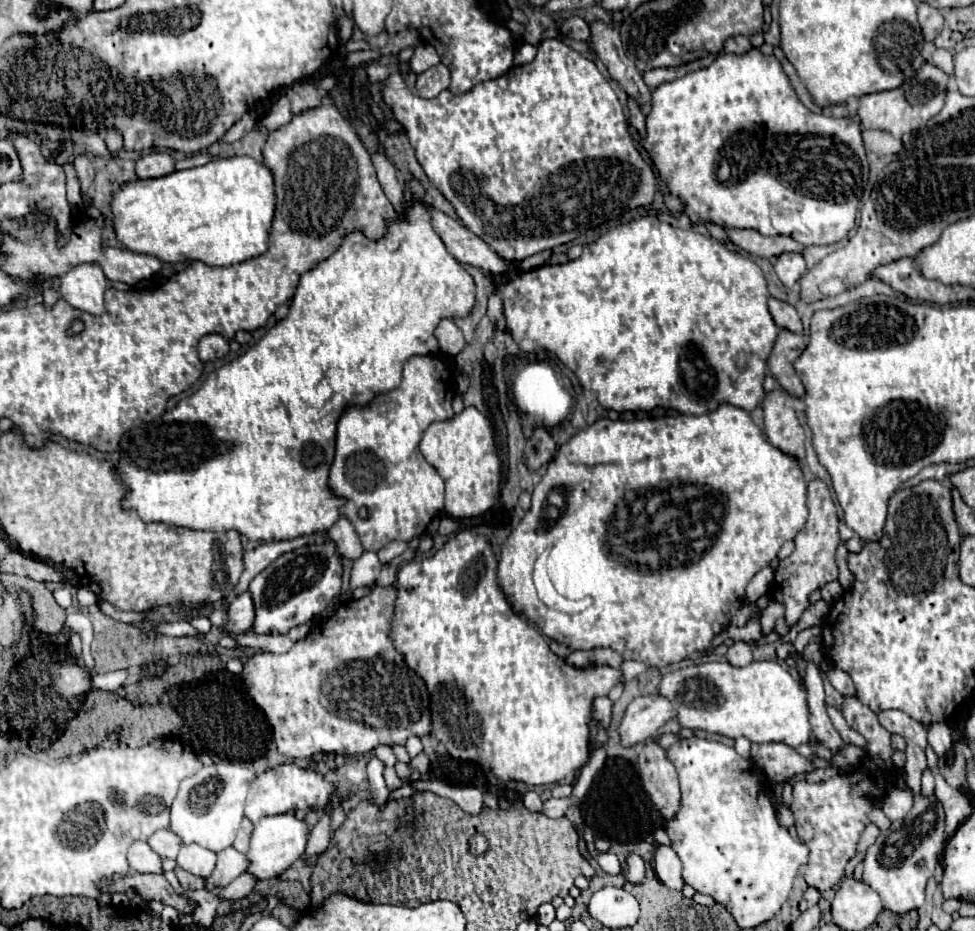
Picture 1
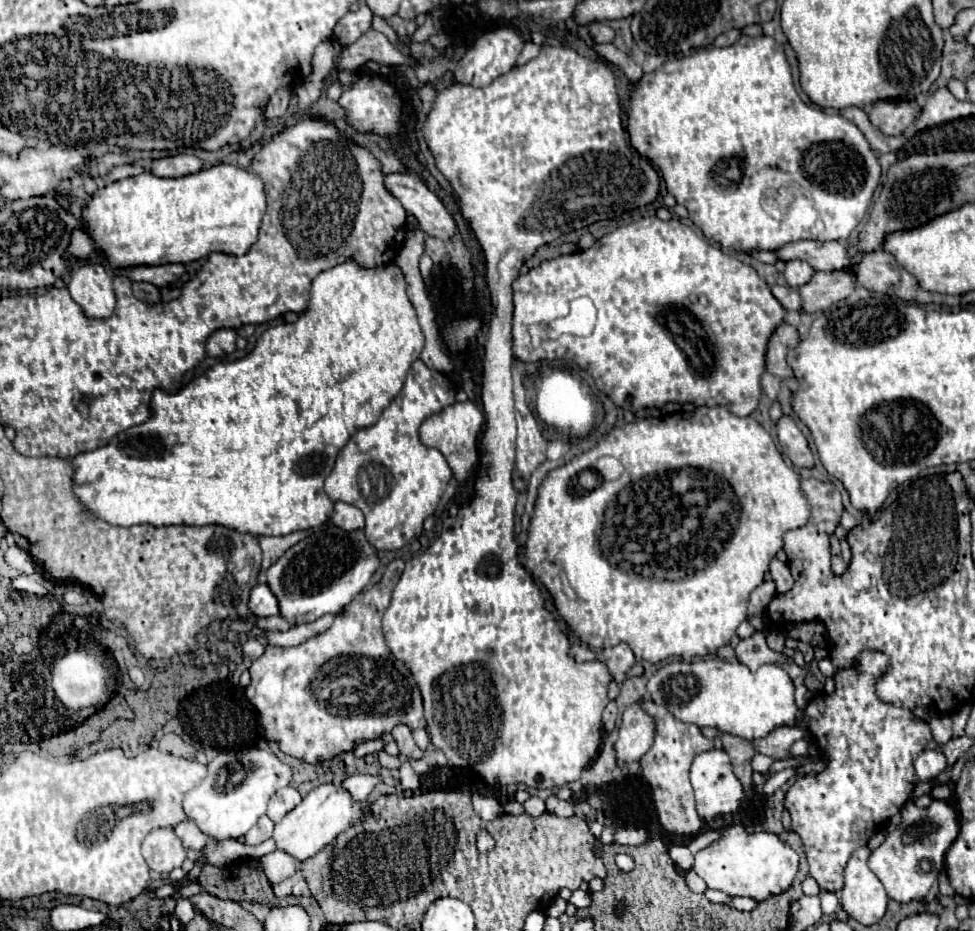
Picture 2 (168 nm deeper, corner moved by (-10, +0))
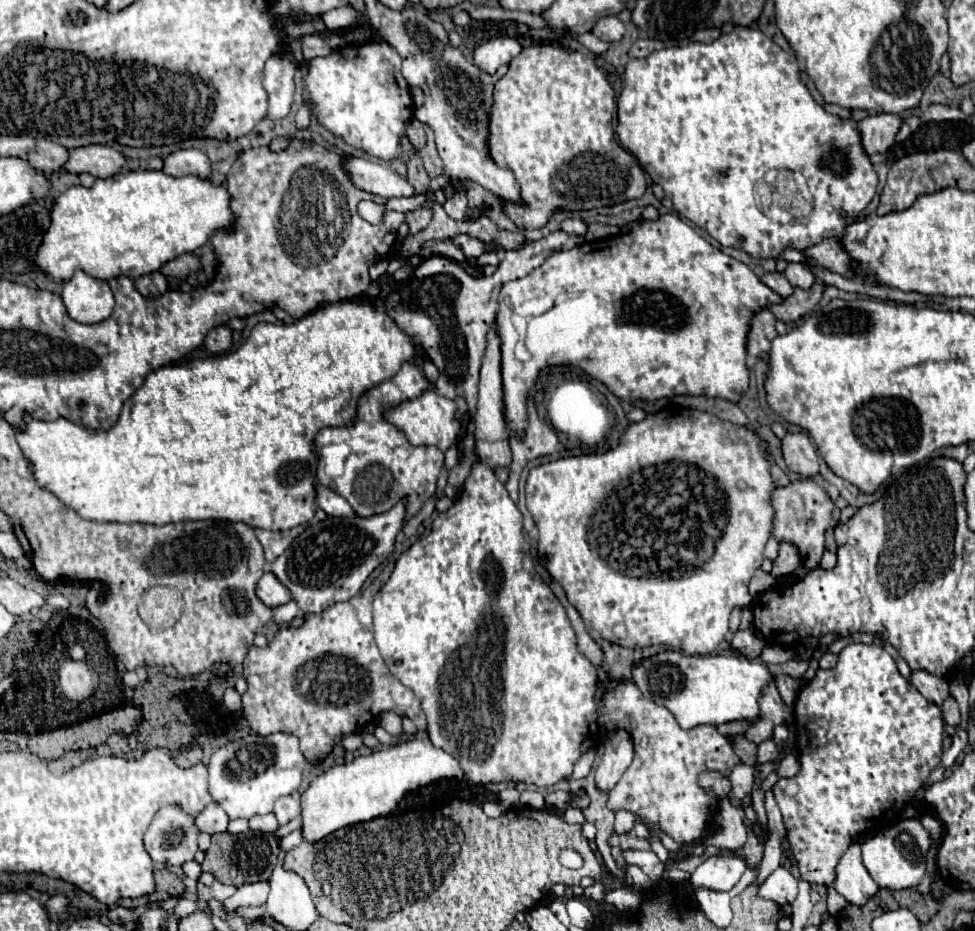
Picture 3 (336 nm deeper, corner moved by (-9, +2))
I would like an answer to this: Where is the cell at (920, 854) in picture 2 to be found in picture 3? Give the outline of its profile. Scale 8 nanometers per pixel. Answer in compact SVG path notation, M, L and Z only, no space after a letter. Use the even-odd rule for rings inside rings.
M918 818L902 820L894 824L890 830L868 838L862 844L862 860L866 870L880 888L888 888L888 890L914 888L922 882L926 874L926 856L930 846L932 846L932 834L922 826Z

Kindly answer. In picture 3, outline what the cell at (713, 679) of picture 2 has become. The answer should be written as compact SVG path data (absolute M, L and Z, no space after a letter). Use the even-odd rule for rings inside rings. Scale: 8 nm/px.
M662 652L642 660L632 670L632 682L646 698L666 706L682 728L698 724L724 724L736 720L756 720L758 700L772 682L772 672L764 662L752 662L738 654L728 656L688 656L682 652Z

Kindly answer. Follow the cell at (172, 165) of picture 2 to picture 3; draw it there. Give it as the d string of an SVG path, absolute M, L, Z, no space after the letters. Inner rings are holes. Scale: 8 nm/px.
M176 150L176 152L168 154L164 158L162 172L168 176L174 176L174 178L182 178L188 174L210 178L210 174L212 174L210 160L200 150Z

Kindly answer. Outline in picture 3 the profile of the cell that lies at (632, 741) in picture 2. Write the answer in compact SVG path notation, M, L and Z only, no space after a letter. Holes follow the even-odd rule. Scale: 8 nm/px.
M620 728L608 738L602 762L596 770L596 786L600 790L612 790L626 772L626 768L632 764L632 758L634 758L632 736L630 732Z

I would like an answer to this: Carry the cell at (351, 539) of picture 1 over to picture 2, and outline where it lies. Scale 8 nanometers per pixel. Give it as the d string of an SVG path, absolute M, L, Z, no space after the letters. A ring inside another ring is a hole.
M335 502L333 506L333 514L331 514L331 522L337 524L339 528L345 528L347 532L363 528L363 512L347 502Z

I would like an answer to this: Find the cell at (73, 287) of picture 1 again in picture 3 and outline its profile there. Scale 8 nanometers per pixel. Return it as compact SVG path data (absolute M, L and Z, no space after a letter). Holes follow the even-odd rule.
M76 270L64 284L62 300L68 314L82 324L94 324L106 320L114 310L114 294L106 280L92 278L84 270Z

